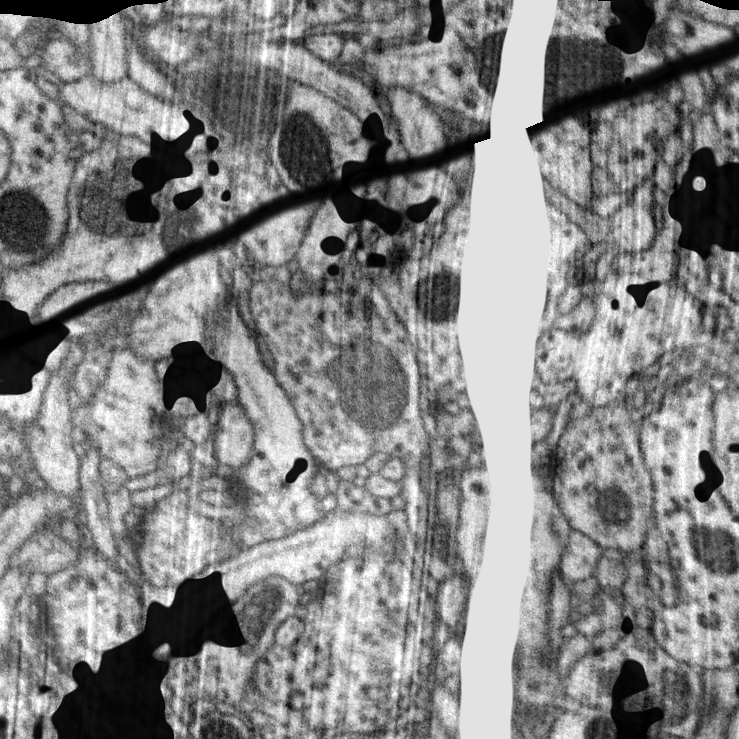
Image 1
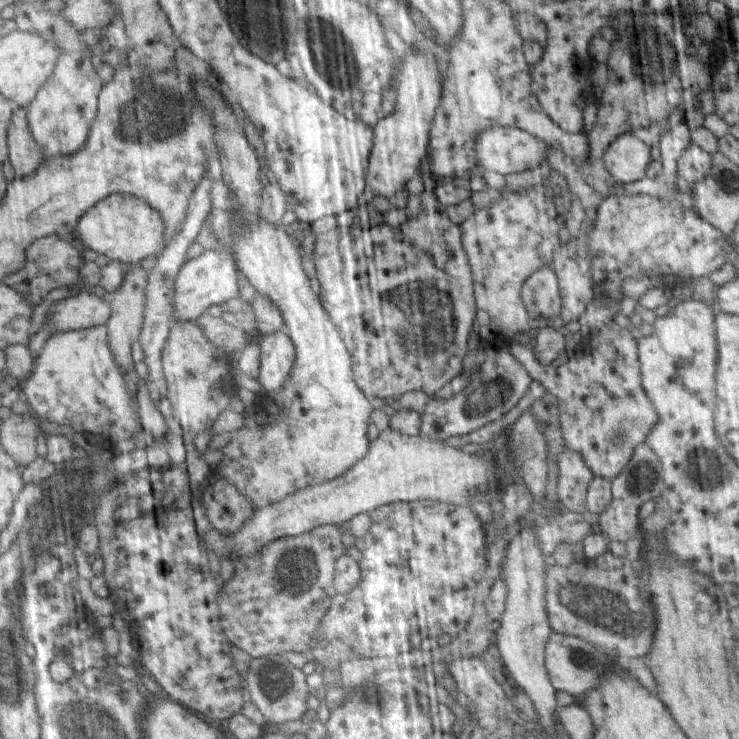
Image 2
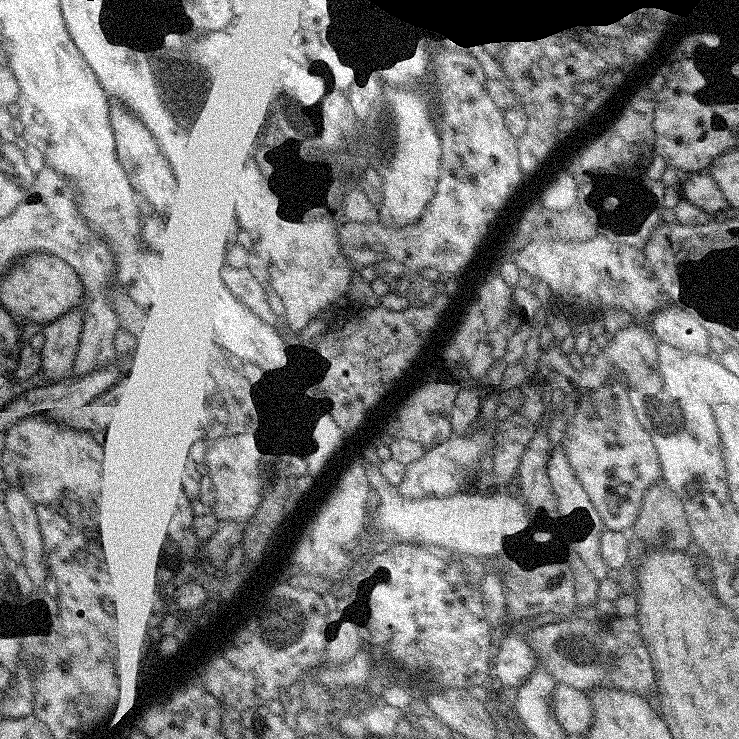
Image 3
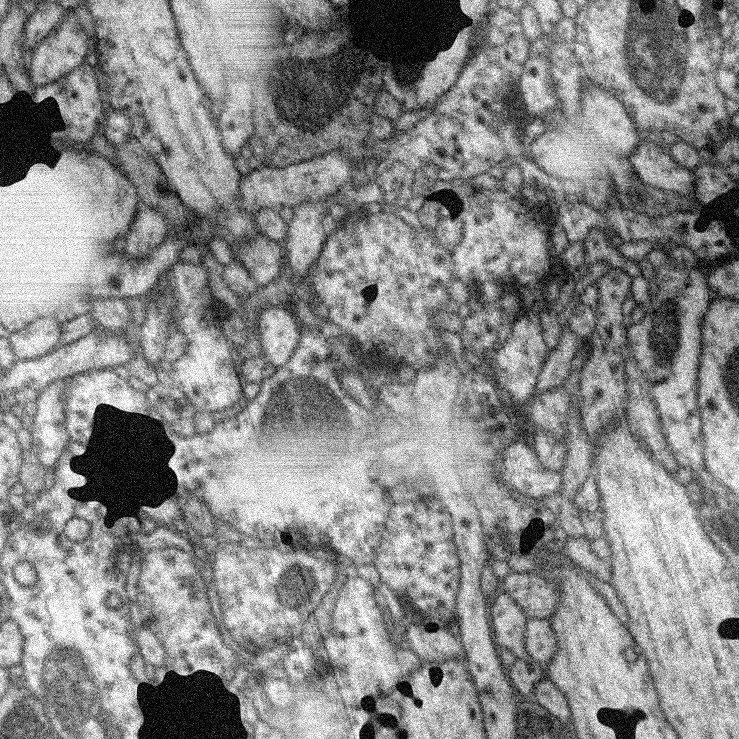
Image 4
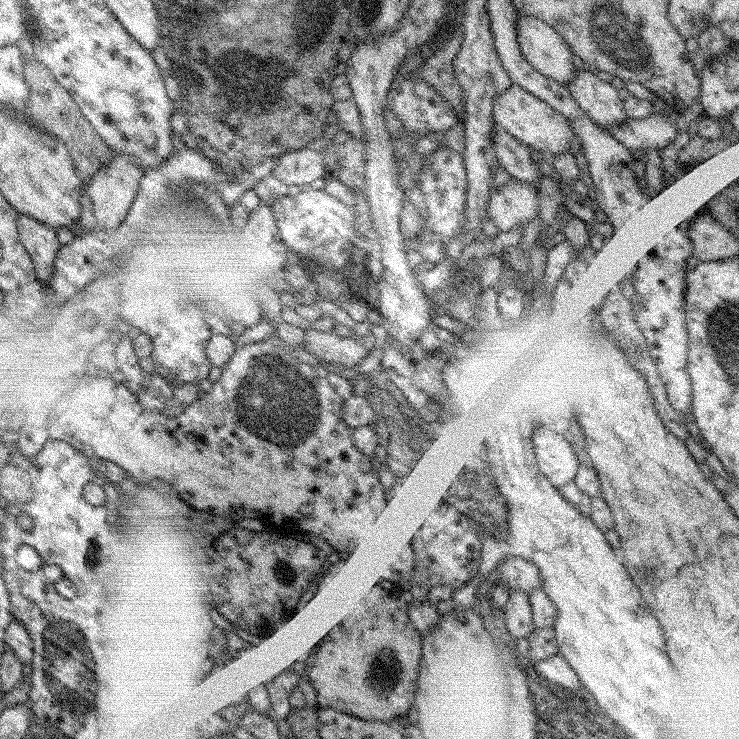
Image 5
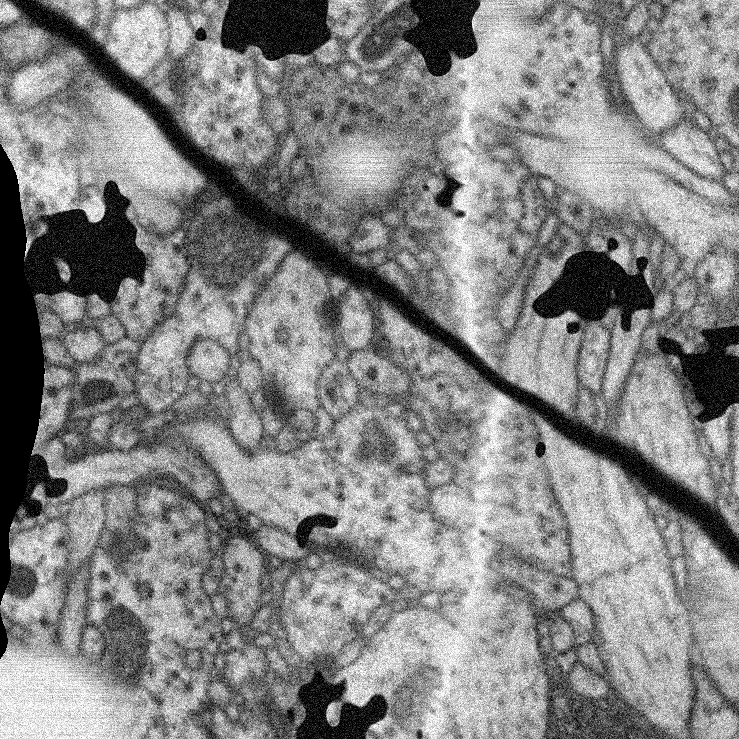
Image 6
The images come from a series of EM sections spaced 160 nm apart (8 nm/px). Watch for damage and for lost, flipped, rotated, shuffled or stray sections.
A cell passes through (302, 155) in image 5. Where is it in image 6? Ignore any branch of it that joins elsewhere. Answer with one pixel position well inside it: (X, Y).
(370, 234)

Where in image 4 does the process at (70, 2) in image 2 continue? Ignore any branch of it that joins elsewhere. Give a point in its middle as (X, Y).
(48, 16)

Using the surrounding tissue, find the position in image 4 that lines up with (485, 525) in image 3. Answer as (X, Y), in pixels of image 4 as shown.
(483, 474)

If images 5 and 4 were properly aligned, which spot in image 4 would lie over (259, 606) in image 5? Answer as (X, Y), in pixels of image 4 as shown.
(265, 624)

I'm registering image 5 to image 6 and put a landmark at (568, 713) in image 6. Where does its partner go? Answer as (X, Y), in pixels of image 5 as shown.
(532, 696)

